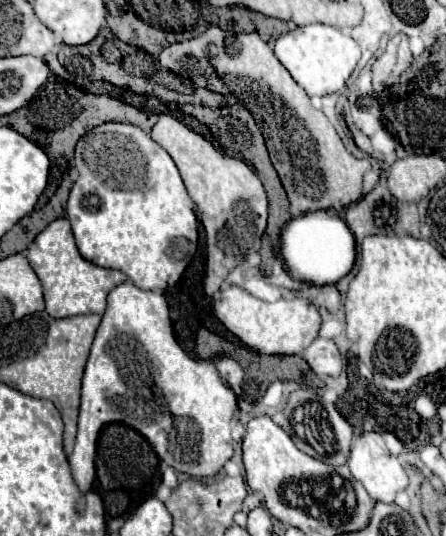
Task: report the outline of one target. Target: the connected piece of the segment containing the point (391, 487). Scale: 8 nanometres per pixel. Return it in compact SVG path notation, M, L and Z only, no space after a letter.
M362 433L354 439L350 457L348 457L348 467L352 471L352 475L362 483L362 487L368 491L368 495L374 501L382 501L382 503L394 503L396 493L408 487L408 475L406 469L400 465L398 457L390 455L390 451L386 449L384 439L380 437L380 433Z

